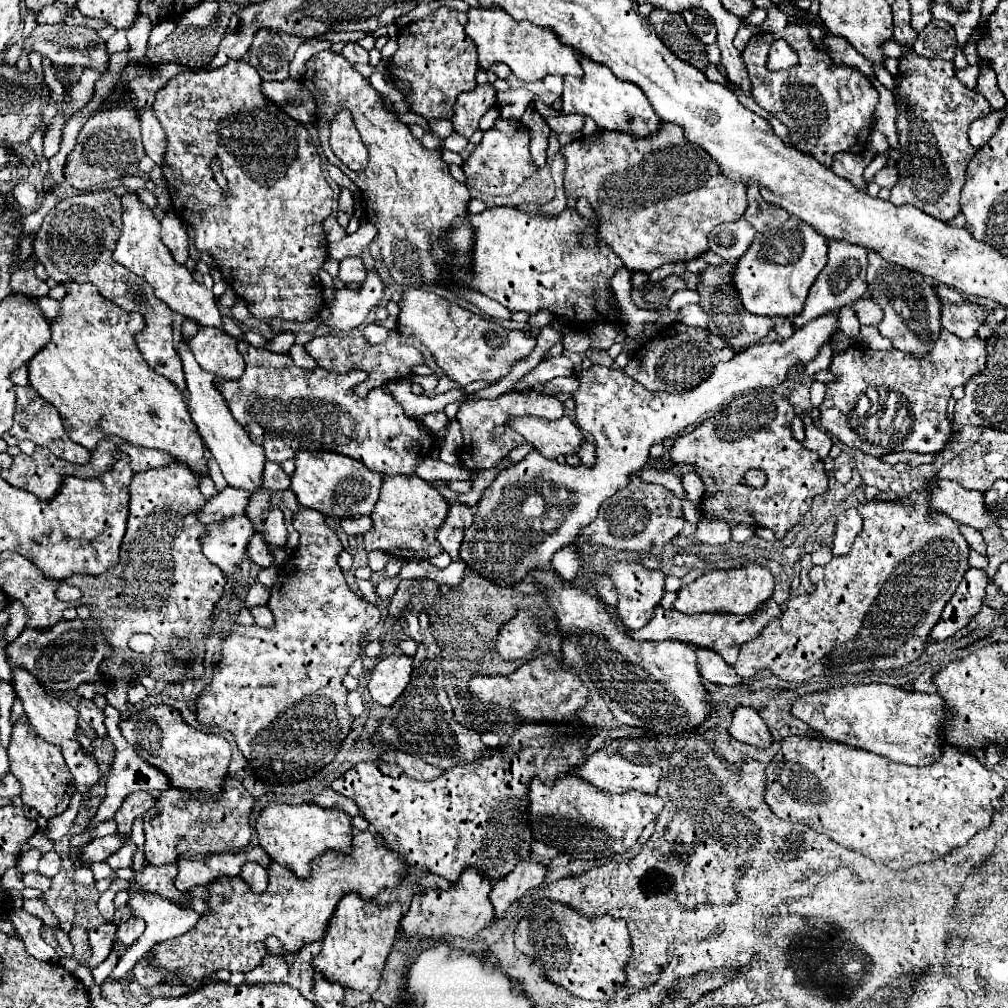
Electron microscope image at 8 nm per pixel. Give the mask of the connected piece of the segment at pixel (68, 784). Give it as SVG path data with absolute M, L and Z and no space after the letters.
M21 717L13 725L11 745L7 749L7 755L11 761L11 773L21 781L23 787L21 799L27 807L37 809L39 815L45 819L51 819L67 809L71 795L75 793L75 785L65 765L65 759L61 757L61 749L57 749L57 745L49 745L47 741L41 741L37 733L31 731L31 725L29 721L25 721L25 717Z

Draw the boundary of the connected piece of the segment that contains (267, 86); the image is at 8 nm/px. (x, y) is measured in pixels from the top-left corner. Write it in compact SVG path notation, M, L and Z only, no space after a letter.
M285 79L285 81L263 81L261 83L265 97L277 103L289 117L301 123L315 121L315 101L313 95L301 85L301 81Z

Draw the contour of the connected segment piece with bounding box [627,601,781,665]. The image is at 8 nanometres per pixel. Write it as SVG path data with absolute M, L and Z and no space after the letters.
M765 601L765 605L761 605L761 609L757 609L757 613L753 613L753 617L705 617L705 613L701 615L683 615L677 613L675 609L663 609L657 607L653 621L649 621L649 625L645 625L645 629L639 631L629 631L627 635L633 637L635 641L667 641L667 639L675 639L693 647L703 647L703 649L711 649L715 653L719 653L725 663L735 665L737 655L739 655L739 647L745 641L751 641L755 637L761 635L763 627L769 625L771 619L781 615L781 607L777 607L775 601Z

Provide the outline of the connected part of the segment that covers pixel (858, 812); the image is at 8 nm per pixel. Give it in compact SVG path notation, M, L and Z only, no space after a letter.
M787 737L781 751L767 767L765 801L779 819L803 823L817 833L829 835L839 845L869 857L893 871L913 867L917 863L935 861L949 851L967 845L967 841L991 825L993 803L1003 797L1007 781L995 771L987 771L977 757L961 753L949 745L943 749L941 761L927 767L909 767L893 763L885 757L837 743L821 737Z

